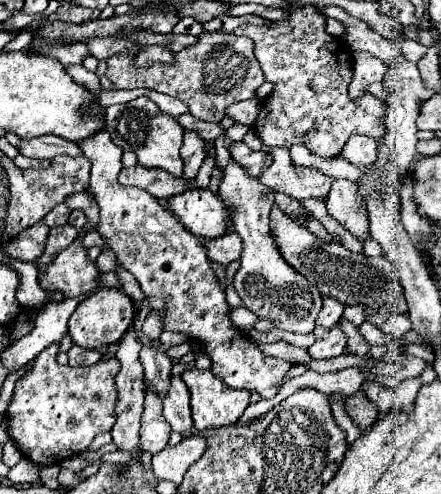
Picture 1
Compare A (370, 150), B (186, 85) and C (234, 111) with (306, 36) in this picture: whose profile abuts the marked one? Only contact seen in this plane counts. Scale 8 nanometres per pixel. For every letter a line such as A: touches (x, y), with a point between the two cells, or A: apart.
A: touches (357, 135)
B: touches (260, 67)
C: touches (257, 116)

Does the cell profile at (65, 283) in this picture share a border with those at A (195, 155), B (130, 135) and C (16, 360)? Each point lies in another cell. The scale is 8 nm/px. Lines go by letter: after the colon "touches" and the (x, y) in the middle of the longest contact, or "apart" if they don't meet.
A: apart
B: apart
C: touches (77, 294)

